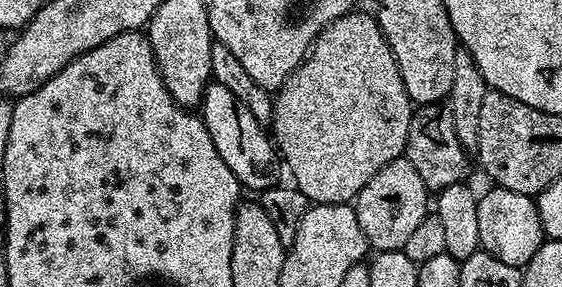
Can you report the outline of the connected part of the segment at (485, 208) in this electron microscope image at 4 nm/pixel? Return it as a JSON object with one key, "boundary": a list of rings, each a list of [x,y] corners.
{"boundary":[[[491,187],[478,197],[478,239],[483,252],[502,259],[502,263],[526,266],[544,244],[544,228],[535,200],[518,191]]]}

